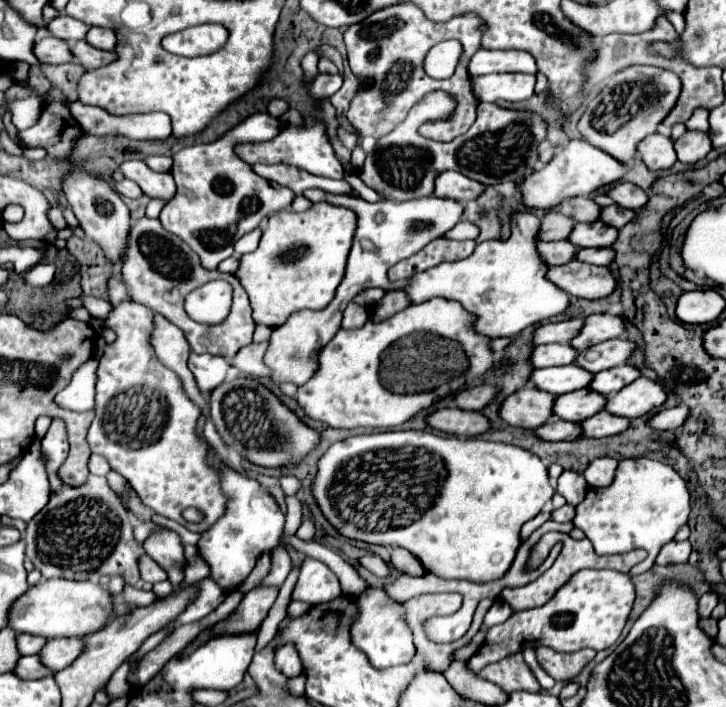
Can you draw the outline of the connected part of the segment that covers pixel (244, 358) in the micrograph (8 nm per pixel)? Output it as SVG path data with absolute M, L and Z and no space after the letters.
M265 340L261 344L247 344L237 352L237 356L231 360L231 364L237 370L241 370L243 374L253 376L253 378L271 376L271 370L263 364L263 356L267 352L267 346L269 346L269 340Z

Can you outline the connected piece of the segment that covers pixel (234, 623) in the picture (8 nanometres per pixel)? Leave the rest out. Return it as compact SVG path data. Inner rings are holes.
M261 586L261 588L251 590L249 594L245 594L245 598L237 606L237 610L227 620L217 624L213 628L213 632L239 634L239 632L257 630L259 624L267 616L267 606L273 606L273 596L277 596L277 588L271 588L271 586Z

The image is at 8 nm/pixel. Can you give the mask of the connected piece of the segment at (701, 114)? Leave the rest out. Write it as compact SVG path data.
M697 110L697 112L685 122L685 128L687 128L687 130L707 132L707 126L709 126L707 118L709 118L709 112L707 112L707 110Z

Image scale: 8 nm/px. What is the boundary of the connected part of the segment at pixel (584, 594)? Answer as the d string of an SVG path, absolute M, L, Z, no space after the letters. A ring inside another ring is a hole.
M581 570L551 598L547 604L523 612L515 612L505 624L487 628L485 642L477 654L467 660L471 672L479 672L487 664L499 662L509 654L525 648L547 646L557 652L577 652L581 648L605 650L619 636L629 618L635 600L635 586L629 574L615 570Z

